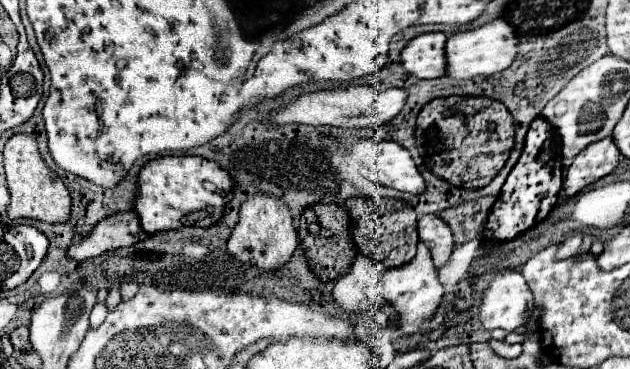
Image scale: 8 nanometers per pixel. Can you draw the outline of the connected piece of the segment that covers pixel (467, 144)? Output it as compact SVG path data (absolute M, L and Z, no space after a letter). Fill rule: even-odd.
M452 96L452 102L448 102L448 126L452 130L444 130L444 138L448 142L456 142L456 146L448 146L448 150L424 150L428 158L428 166L432 166L432 172L450 182L456 188L484 188L492 182L492 178L504 168L510 150L514 148L514 118L506 110L506 106L492 98L472 98L472 96Z

